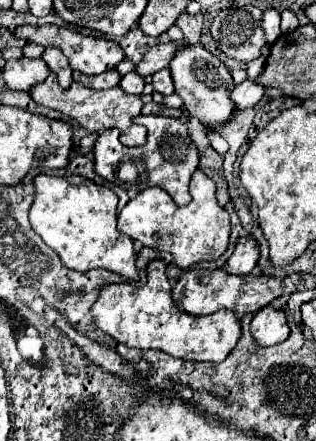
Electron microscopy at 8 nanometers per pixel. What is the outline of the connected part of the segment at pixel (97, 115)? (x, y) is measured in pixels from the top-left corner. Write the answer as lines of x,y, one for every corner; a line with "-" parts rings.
50,72
48,78
44,82
40,82
38,86
32,86
30,96
34,98
36,104
58,110
58,112
74,118
88,132
104,132
108,128
126,130
128,126
132,126
132,118
136,118
142,112
142,106
144,106
140,96
126,94
118,86
108,88
108,90
92,90
92,88
82,86
80,82
72,82
72,86
68,90
64,90
64,88
58,86
58,80
56,80
54,72

